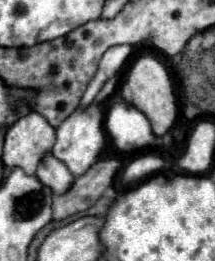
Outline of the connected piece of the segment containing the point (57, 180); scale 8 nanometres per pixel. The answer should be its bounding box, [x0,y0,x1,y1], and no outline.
[37,152,75,194]

